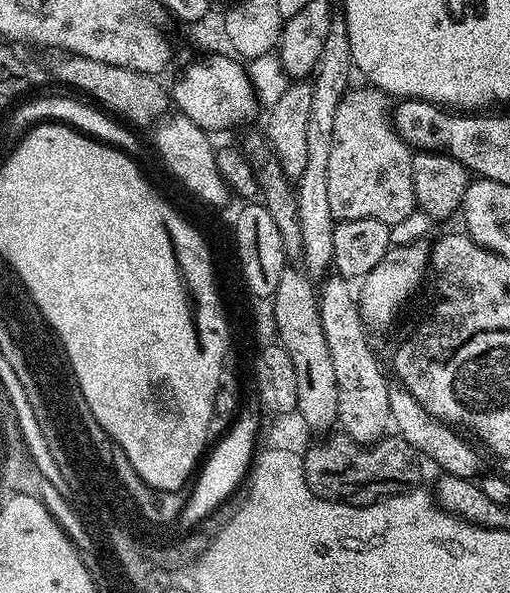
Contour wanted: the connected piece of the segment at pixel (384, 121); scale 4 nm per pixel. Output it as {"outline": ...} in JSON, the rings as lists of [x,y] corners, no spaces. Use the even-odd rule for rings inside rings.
{"outline":[[[355,85],[348,89],[337,105],[337,117],[333,121],[333,149],[329,153],[329,209],[336,221],[372,219],[398,225],[417,211],[411,164],[413,151],[395,131],[392,100],[378,87],[362,86]]]}

